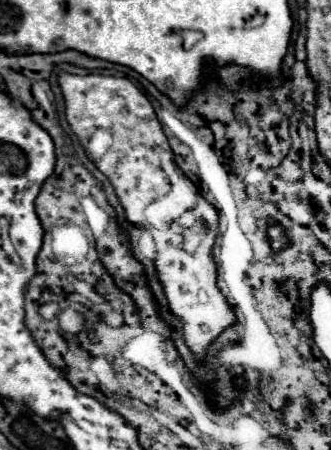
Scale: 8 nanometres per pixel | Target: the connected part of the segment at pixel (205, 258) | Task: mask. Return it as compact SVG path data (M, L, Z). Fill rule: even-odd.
M60 75L58 83L66 101L66 119L72 131L80 135L80 143L88 143L88 135L98 127L112 131L114 145L104 155L106 159L100 159L96 165L114 185L126 219L134 225L142 225L154 235L154 261L170 311L182 319L186 345L202 359L208 343L226 325L234 323L234 313L216 287L216 265L210 255L218 225L216 209L176 165L154 107L128 79L106 75Z

